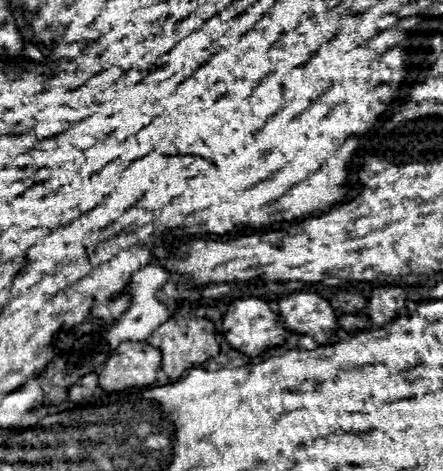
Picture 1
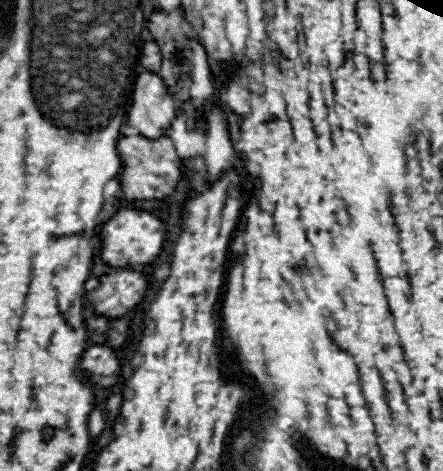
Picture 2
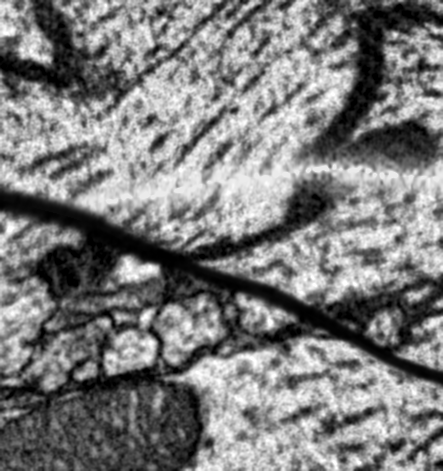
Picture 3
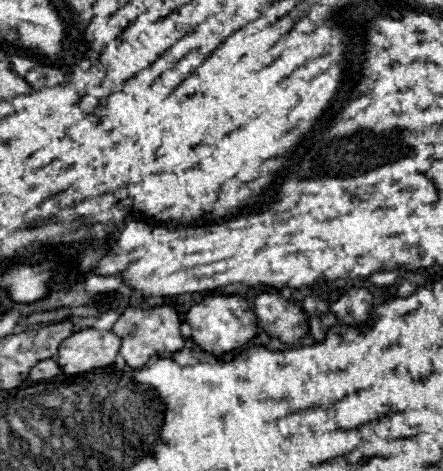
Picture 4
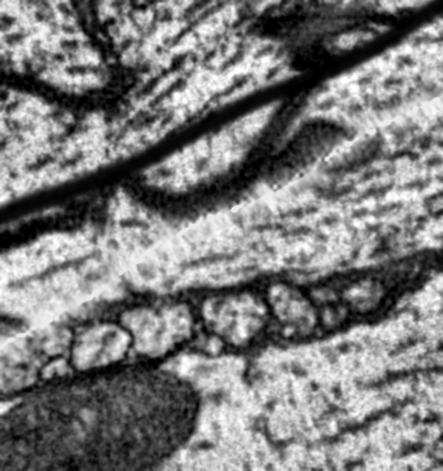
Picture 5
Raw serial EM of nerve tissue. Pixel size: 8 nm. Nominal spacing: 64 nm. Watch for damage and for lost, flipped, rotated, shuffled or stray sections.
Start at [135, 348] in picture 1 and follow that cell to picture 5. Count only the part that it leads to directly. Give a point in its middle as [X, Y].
[100, 346]

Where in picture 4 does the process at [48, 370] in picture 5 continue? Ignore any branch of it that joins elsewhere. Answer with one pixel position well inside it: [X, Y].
[47, 370]

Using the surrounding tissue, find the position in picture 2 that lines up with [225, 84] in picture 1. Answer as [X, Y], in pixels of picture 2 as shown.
[372, 304]

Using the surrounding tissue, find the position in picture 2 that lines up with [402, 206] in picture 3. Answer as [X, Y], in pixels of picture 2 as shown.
[197, 420]

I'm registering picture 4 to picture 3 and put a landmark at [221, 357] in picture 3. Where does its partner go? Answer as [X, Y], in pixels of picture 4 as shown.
[180, 365]

